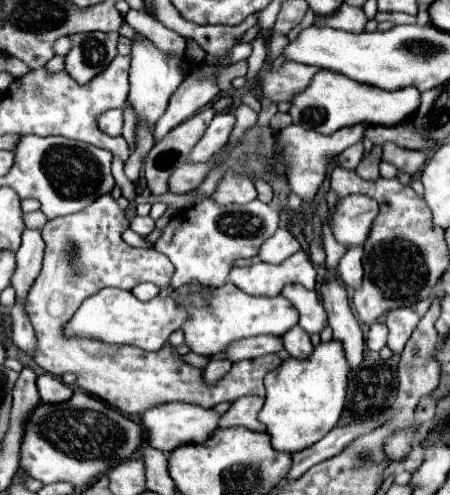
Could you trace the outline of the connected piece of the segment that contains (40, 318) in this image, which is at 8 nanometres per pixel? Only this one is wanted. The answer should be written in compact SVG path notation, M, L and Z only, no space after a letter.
M103 194L103 198L97 198L83 212L53 218L43 226L41 234L47 244L43 268L25 298L25 312L39 342L33 356L35 362L53 376L63 376L67 372L77 374L77 384L85 392L103 398L113 408L133 416L143 414L149 406L165 402L189 402L213 408L219 402L235 400L243 394L265 394L263 376L281 364L277 354L235 362L221 382L207 386L201 370L185 364L167 346L157 352L147 352L129 346L111 346L99 340L65 338L63 322L75 314L81 300L107 286L133 290L133 286L141 282L153 282L159 288L171 288L171 276L175 272L171 260L153 248L133 248L125 244L121 238L125 228L129 228L125 212L111 194Z

